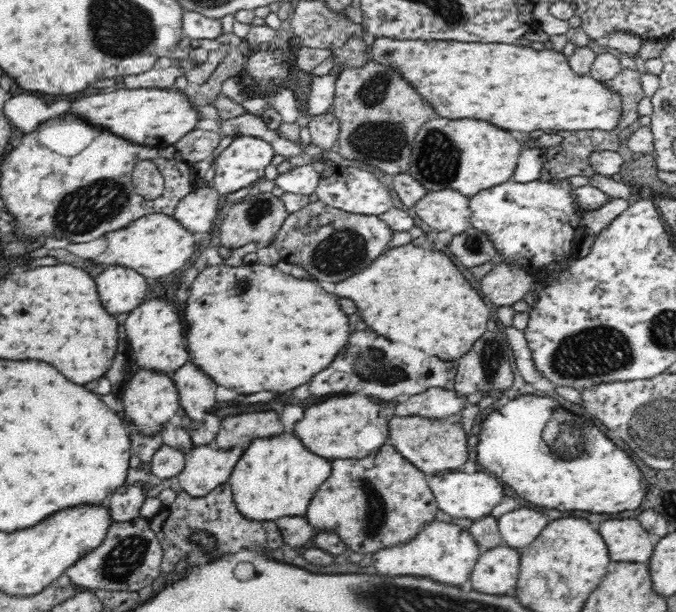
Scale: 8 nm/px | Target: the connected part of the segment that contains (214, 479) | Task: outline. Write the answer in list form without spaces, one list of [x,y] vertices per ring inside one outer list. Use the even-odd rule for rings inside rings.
[[[212,444],[190,449],[185,454],[185,467],[177,476],[182,490],[200,498],[226,483],[243,449],[218,449]]]

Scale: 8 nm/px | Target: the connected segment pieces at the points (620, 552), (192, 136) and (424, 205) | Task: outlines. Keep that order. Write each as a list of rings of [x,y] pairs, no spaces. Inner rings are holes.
[[[606,520],[600,524],[600,534],[614,562],[646,562],[652,556],[652,536],[640,526],[638,520]]]
[[[194,129],[188,132],[164,149],[160,149],[160,156],[170,160],[179,159],[188,164],[204,160],[216,150],[222,137],[218,131],[208,131],[204,129]]]
[[[451,188],[427,192],[414,203],[412,210],[438,232],[448,231],[457,235],[471,226],[469,198]]]

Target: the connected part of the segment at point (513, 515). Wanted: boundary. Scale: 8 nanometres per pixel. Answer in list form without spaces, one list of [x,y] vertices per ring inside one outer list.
[[[532,508],[514,509],[497,518],[503,544],[518,551],[536,540],[548,522],[550,520],[546,520],[542,512],[536,512]]]

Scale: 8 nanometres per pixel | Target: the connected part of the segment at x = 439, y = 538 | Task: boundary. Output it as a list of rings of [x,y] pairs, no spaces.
[[[434,520],[422,527],[408,543],[384,547],[372,555],[372,565],[380,574],[390,576],[416,575],[438,583],[460,587],[471,578],[471,572],[481,555],[478,543],[462,526]]]

